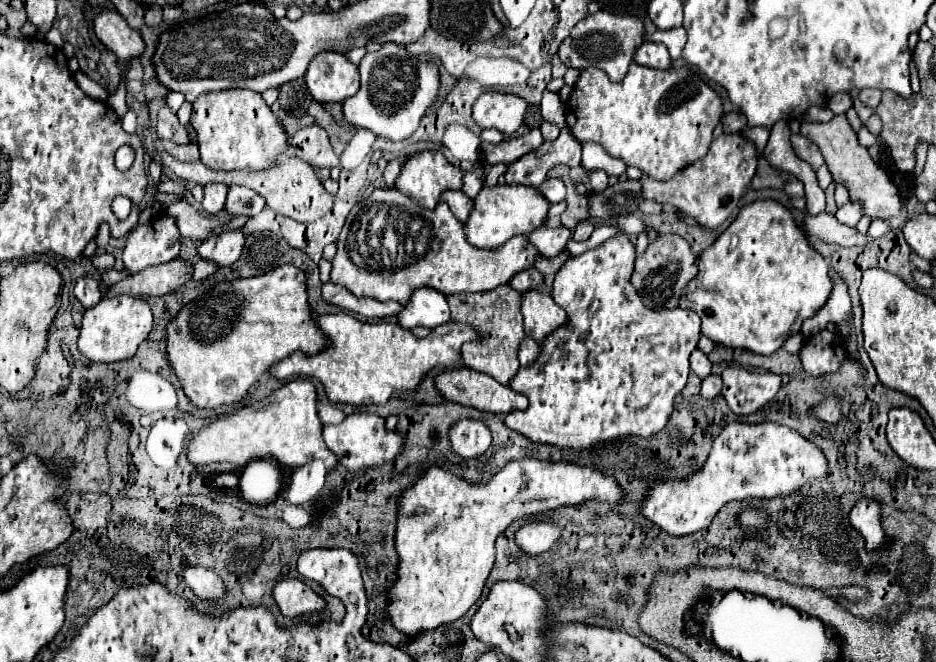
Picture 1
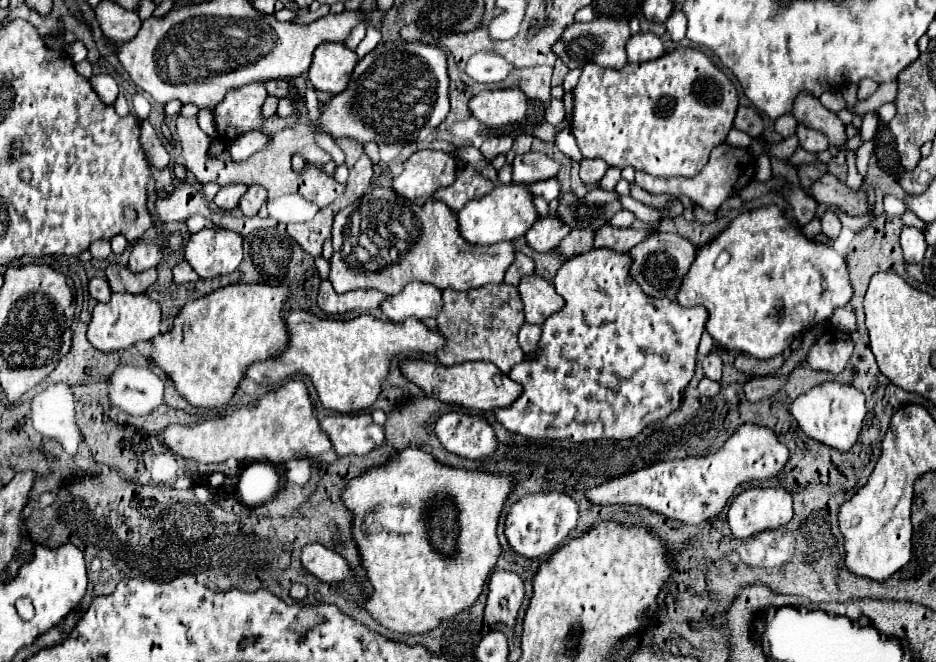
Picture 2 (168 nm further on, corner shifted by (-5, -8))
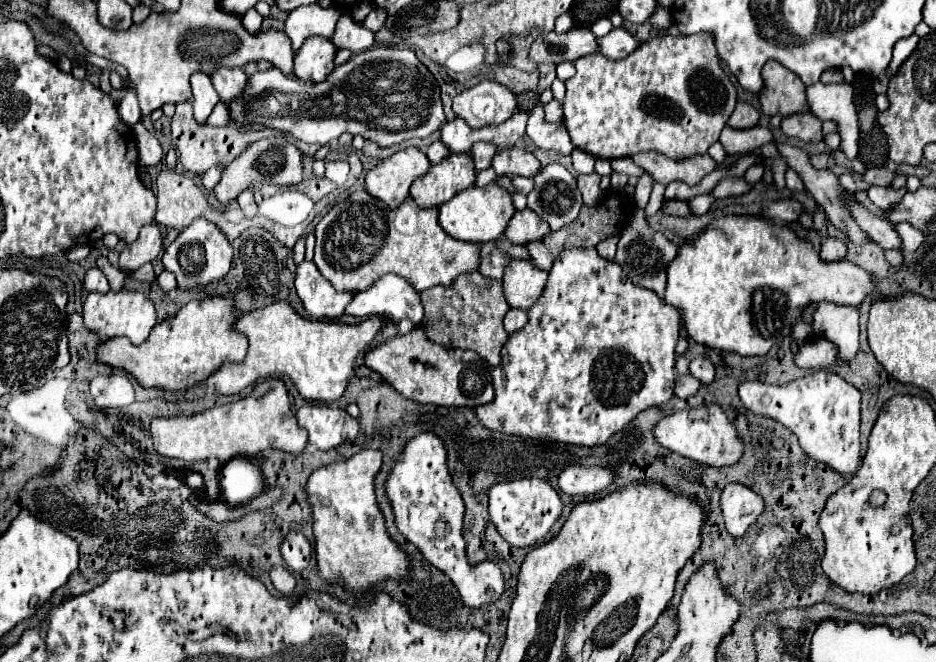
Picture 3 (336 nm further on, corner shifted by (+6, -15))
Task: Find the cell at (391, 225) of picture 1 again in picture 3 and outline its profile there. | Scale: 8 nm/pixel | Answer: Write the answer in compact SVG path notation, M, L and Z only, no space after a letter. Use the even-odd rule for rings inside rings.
M361 191L361 195L351 193L339 199L317 223L313 261L337 291L363 293L385 273L407 279L419 293L435 285L451 287L459 275L479 269L481 247L449 239L441 231L437 215L437 207L419 209L411 197L401 207L389 209L367 191Z

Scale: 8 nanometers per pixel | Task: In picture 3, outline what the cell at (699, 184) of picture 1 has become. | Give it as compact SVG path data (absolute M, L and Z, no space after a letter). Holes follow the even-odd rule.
M637 155L633 163L647 171L655 181L669 185L673 181L683 181L689 187L695 187L701 183L705 175L717 169L715 161L709 155L697 155L697 159L685 159L685 161L673 161L673 159L661 159L661 155Z

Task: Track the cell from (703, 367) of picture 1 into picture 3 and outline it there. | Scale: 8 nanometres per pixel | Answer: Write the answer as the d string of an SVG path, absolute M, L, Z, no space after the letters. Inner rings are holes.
M697 357L697 359L693 359L691 365L689 365L689 369L691 369L691 375L697 377L703 385L709 385L709 383L713 381L715 367L713 367L713 363L711 363L707 357Z

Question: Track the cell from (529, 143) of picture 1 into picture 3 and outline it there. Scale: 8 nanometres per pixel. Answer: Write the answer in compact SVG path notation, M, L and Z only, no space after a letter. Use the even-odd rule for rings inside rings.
M453 153L453 157L433 165L425 179L413 183L411 197L421 209L441 207L463 189L473 187L475 175L477 171L471 153Z

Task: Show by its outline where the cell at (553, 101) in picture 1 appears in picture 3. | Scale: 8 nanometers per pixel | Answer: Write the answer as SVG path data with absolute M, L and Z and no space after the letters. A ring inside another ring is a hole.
M549 101L547 105L543 105L543 111L545 111L545 121L547 123L557 123L563 119L563 109L557 101Z

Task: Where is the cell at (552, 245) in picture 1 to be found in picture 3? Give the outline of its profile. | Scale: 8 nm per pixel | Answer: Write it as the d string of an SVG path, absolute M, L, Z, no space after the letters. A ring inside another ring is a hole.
M531 209L517 211L513 219L509 221L509 227L505 231L505 237L515 245L527 245L531 241L545 239L549 235L549 223L545 223L539 215L535 215Z

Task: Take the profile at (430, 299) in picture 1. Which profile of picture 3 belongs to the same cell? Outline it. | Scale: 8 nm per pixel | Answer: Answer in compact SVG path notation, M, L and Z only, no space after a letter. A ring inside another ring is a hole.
M383 275L369 291L357 293L345 313L353 317L385 315L395 323L401 319L411 319L415 325L419 325L423 317L423 305L419 293L409 281L401 279L399 275Z

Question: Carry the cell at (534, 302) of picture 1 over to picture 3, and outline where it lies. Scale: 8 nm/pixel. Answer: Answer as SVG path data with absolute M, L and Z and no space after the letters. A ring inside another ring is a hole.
M511 259L509 267L505 267L503 287L507 303L515 309L529 311L535 301L543 295L547 283L547 273L539 271L531 261Z

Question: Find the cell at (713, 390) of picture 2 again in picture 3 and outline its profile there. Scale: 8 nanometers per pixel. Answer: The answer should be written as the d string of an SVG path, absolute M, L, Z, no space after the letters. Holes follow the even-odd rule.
M693 375L677 377L677 381L675 381L675 395L681 397L681 399L689 399L689 397L693 397L697 393L699 387L701 387L701 383Z

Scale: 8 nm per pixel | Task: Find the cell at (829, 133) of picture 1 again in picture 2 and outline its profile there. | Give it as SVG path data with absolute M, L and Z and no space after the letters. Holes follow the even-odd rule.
M800 92L792 114L800 124L806 124L808 128L824 132L832 144L836 144L842 152L846 150L844 124L840 122L838 114L824 108L816 96L812 96L810 92Z

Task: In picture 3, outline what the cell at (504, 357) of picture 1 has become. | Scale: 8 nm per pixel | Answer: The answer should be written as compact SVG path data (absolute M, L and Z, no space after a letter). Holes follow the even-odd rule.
M475 271L457 279L453 287L431 287L429 291L423 291L421 301L425 307L421 329L431 343L443 345L447 349L469 349L485 359L491 367L499 365L501 349L507 343L503 317L509 311L501 283L485 279L479 275L479 271Z

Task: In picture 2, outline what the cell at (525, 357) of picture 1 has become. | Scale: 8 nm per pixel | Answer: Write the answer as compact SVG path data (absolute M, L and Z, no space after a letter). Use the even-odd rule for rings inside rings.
M524 322L524 326L520 326L518 342L520 342L520 348L524 350L524 354L534 354L536 352L538 340L540 340L540 332L542 332L542 328L538 324Z

